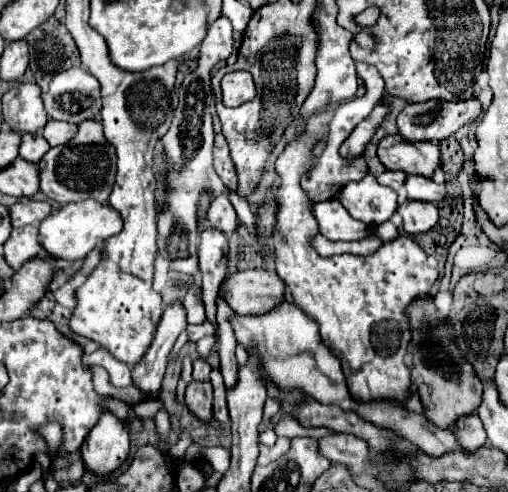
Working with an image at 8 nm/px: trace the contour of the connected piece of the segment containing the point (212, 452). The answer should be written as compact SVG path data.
M203 448L203 454L207 456L207 460L211 462L211 466L217 472L225 472L229 468L229 450L225 448Z

